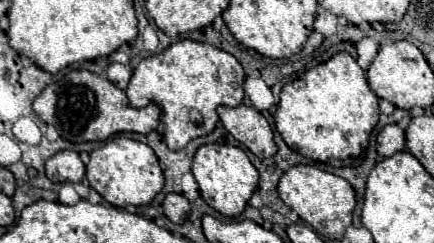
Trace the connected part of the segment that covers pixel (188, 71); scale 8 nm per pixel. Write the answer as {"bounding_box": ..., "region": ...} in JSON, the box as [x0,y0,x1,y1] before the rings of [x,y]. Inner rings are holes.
{"bounding_box":[127,39,245,151],"region":[[[183,39],[173,43],[171,47],[167,47],[163,53],[153,55],[143,59],[135,71],[133,77],[129,81],[127,87],[127,97],[129,97],[129,105],[131,107],[145,107],[149,103],[157,103],[161,107],[161,119],[163,119],[163,137],[165,143],[171,151],[183,149],[191,139],[207,135],[215,129],[215,123],[219,121],[217,117],[217,107],[219,105],[229,105],[229,107],[237,107],[243,99],[243,81],[245,81],[245,73],[241,63],[227,51],[217,49],[209,43],[199,43],[199,41],[191,41],[191,39]]]}

